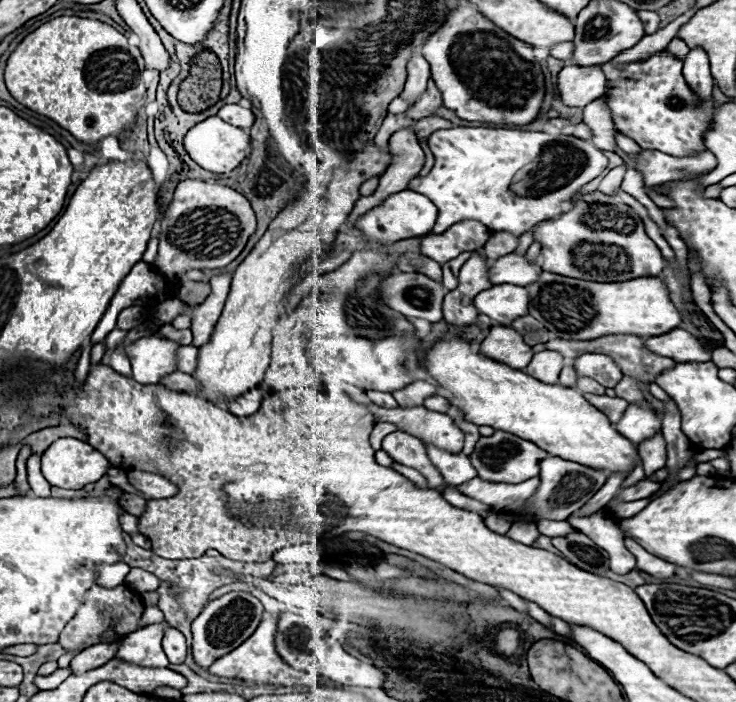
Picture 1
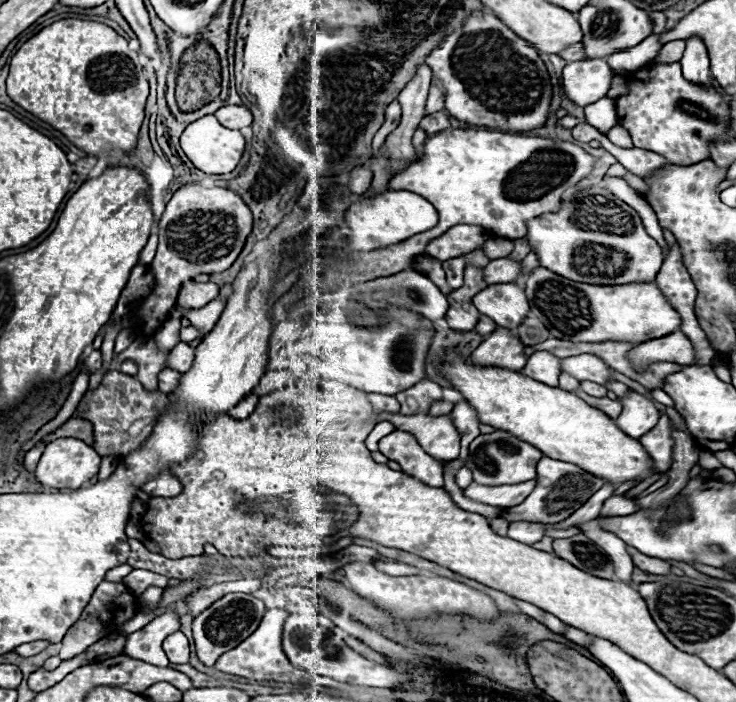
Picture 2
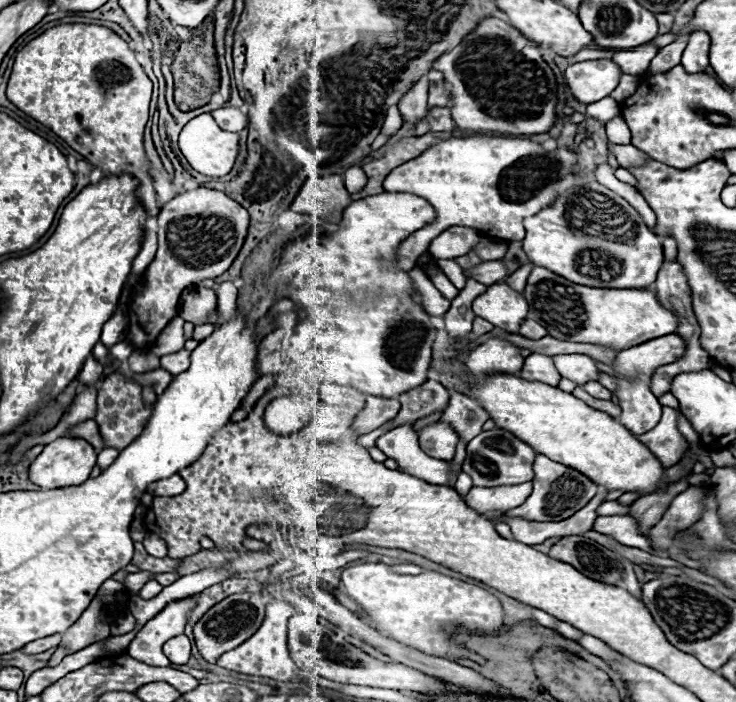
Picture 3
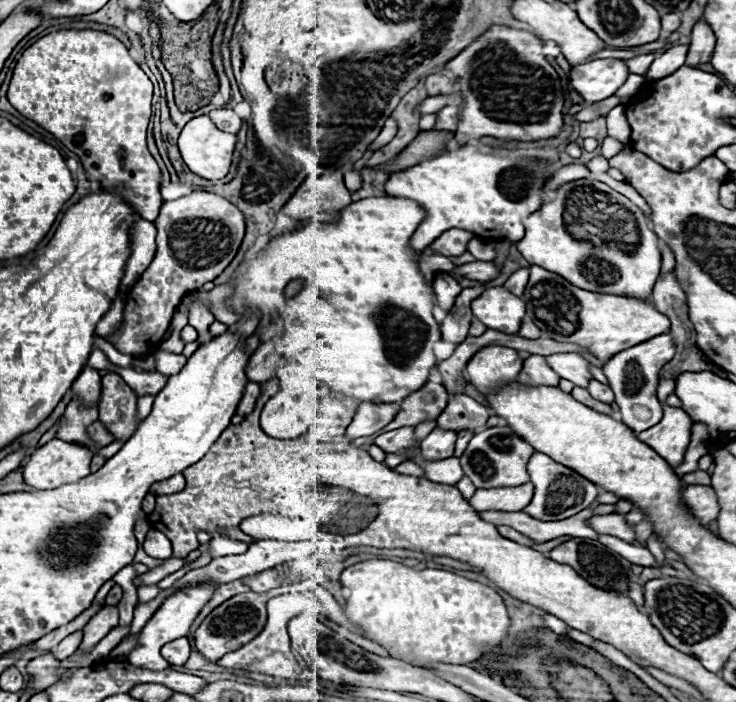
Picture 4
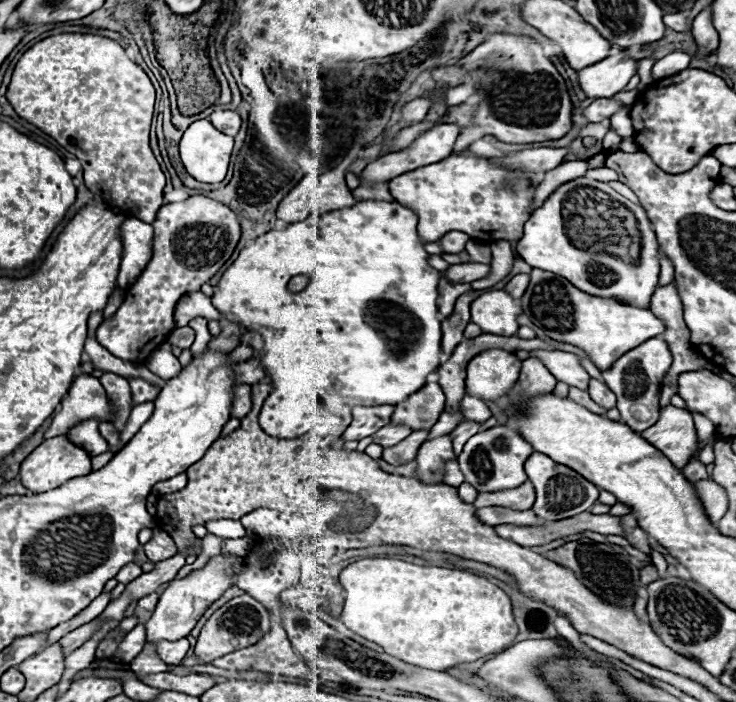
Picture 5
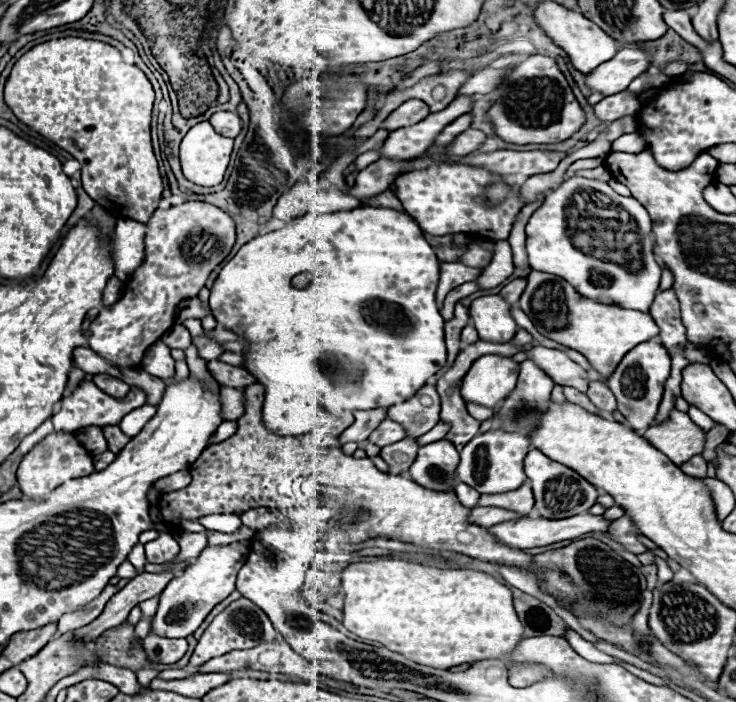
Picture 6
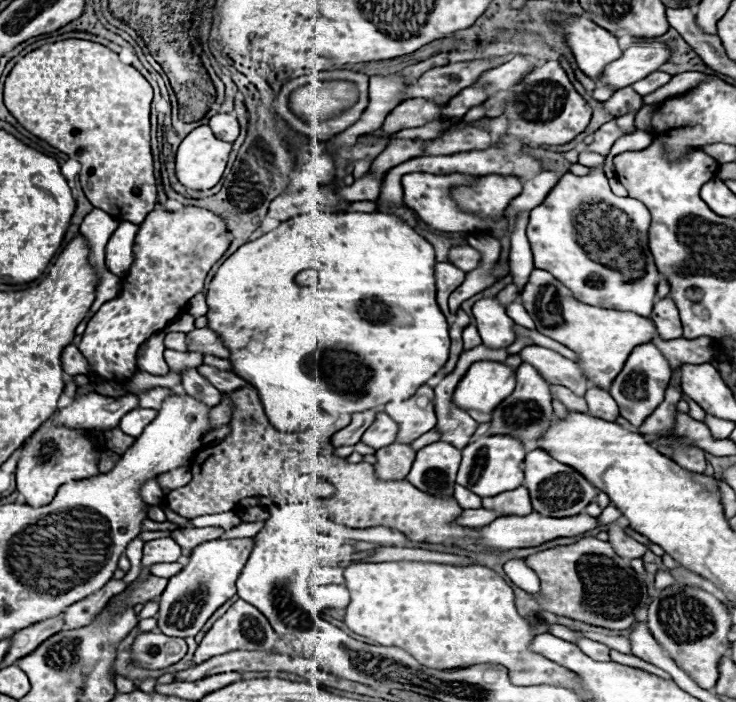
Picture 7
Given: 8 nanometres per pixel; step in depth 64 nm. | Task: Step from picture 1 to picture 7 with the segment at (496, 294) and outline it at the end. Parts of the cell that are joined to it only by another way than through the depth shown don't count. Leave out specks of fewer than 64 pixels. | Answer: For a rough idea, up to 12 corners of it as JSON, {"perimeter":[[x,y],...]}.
{"perimeter":[[494,298],[472,314],[488,348],[514,344],[514,320]]}

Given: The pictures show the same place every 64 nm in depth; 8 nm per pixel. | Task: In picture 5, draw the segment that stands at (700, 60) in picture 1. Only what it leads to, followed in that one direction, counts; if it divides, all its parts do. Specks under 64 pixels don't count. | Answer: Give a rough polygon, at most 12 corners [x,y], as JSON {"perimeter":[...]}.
{"perimeter":[[712,4],[692,20],[692,36],[706,58],[718,48]]}

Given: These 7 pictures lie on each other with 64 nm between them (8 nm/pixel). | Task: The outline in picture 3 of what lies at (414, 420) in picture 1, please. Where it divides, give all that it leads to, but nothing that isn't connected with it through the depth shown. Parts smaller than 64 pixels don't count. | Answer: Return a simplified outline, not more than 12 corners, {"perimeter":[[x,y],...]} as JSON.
{"perimeter":[[444,422],[418,432],[420,448],[452,460],[458,434]]}

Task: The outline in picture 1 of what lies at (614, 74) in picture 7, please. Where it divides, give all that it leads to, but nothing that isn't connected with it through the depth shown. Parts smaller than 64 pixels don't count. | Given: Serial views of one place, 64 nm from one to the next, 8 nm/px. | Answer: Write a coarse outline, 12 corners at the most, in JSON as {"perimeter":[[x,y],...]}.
{"perimeter":[[564,66],[562,102],[572,108],[606,94],[606,74],[596,66]]}

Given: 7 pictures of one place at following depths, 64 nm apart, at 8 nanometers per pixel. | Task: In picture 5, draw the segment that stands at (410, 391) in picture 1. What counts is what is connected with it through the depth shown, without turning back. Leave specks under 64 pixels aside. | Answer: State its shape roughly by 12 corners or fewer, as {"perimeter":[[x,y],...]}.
{"perimeter":[[438,384],[394,406],[392,424],[430,430],[444,410]]}

